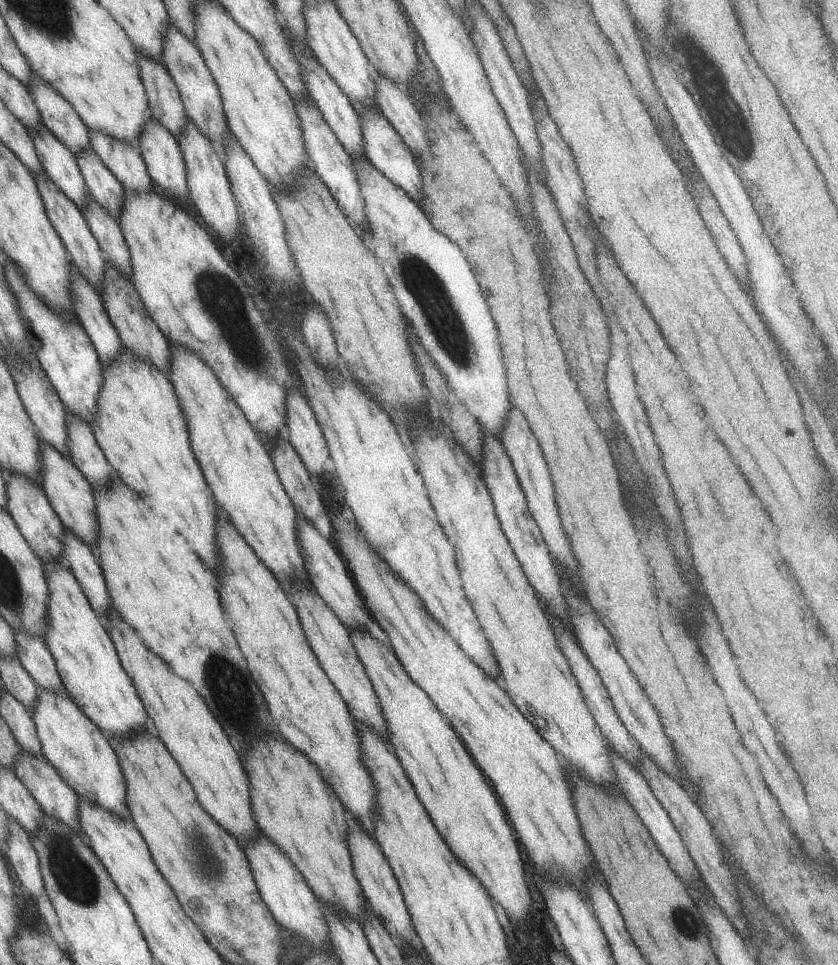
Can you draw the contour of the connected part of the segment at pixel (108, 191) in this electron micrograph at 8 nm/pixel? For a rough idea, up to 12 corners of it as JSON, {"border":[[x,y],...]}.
{"border":[[92,149],[77,154],[88,194],[118,218],[126,192]]}

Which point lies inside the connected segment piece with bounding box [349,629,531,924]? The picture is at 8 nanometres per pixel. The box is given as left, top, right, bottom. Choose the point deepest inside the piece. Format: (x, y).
(456, 796)

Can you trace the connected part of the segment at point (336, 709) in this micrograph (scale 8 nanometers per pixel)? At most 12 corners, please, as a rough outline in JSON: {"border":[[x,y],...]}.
{"border":[[218,520],[218,592],[284,740],[372,834],[356,726],[281,582]]}

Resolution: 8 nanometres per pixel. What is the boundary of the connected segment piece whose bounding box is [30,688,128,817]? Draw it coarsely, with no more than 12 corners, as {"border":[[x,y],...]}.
{"border":[[64,688],[30,710],[78,797],[128,815],[114,746]]}

